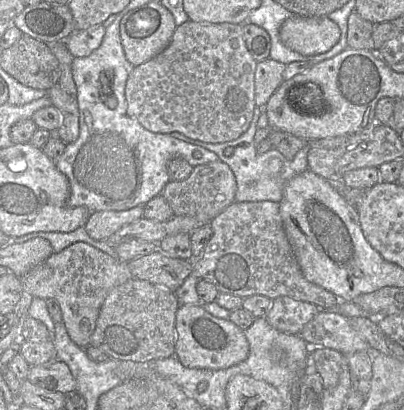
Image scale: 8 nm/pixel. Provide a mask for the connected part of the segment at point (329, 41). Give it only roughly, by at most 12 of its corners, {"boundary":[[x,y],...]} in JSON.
{"boundary":[[293,16],[280,28],[289,49],[314,56],[340,39],[328,17]]}

